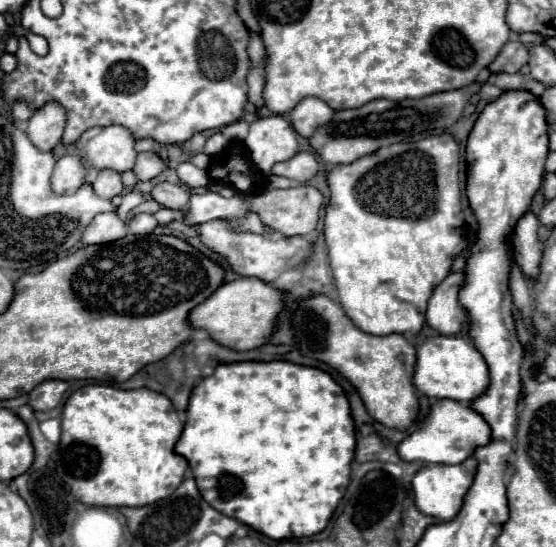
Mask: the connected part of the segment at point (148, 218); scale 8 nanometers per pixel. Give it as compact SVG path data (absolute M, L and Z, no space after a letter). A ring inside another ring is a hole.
M138 213L128 219L128 227L136 235L148 235L158 227L158 221L156 221L154 213Z

